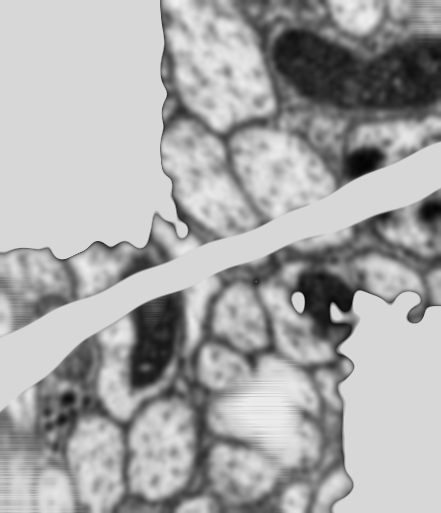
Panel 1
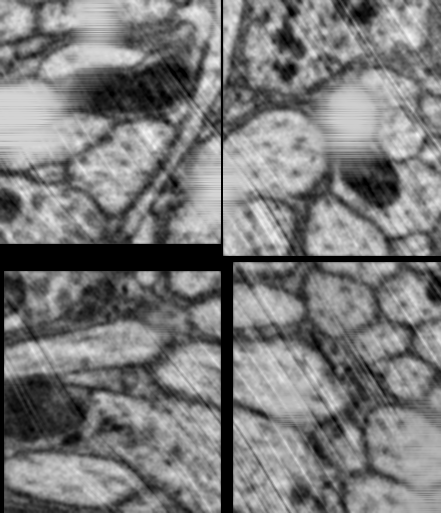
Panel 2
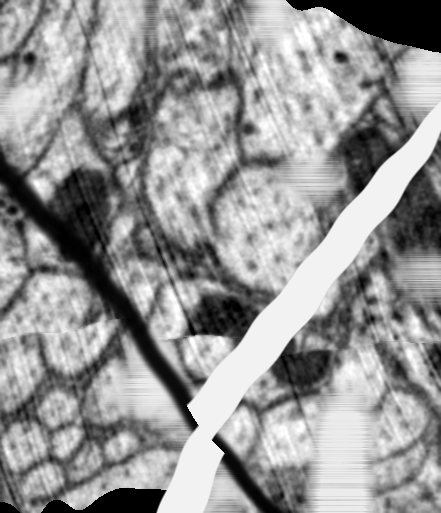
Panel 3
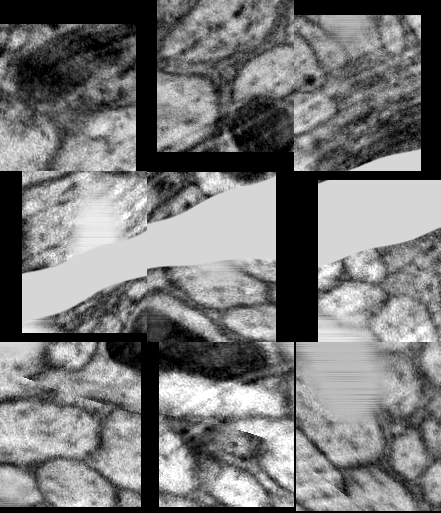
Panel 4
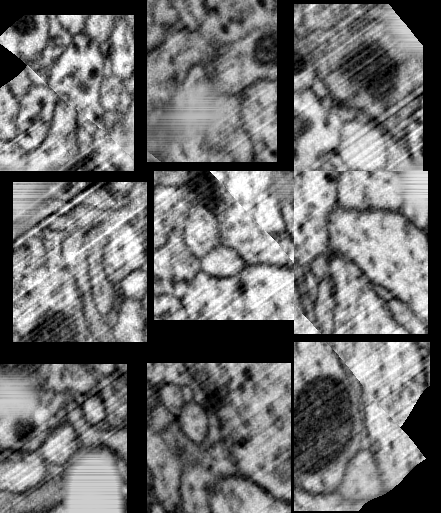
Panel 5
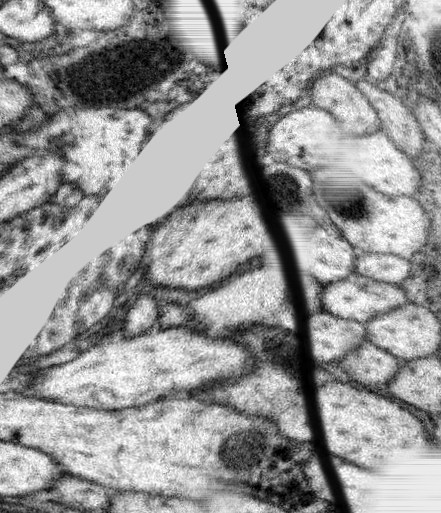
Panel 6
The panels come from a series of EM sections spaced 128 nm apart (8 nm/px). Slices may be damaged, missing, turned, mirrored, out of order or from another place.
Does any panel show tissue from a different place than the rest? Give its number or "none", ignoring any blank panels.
5

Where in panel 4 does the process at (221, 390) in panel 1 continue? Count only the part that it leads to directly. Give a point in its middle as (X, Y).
(266, 323)

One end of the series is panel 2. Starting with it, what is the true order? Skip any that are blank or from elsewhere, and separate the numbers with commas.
2, 6, 1, 3, 4

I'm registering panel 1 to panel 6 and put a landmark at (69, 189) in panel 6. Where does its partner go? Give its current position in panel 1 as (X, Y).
(173, 59)

